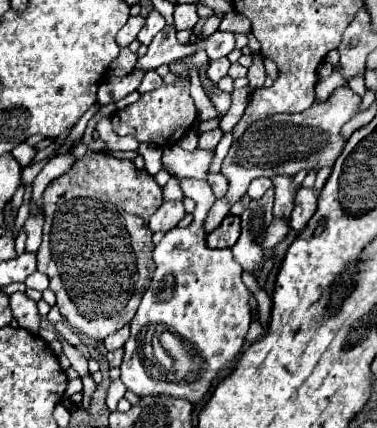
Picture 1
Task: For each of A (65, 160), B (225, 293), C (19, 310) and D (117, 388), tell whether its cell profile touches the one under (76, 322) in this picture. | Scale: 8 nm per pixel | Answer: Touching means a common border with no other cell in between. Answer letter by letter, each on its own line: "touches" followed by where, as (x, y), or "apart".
A: touches (52, 182)
B: touches (148, 285)
C: apart
D: apart

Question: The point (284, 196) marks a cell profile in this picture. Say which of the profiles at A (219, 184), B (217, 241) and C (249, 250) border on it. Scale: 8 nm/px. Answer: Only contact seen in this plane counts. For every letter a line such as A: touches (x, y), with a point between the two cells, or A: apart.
A: apart
B: apart
C: touches (273, 200)

